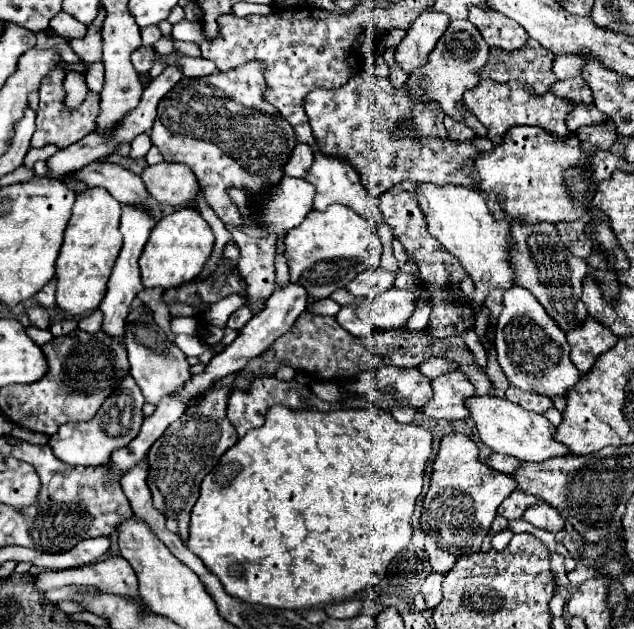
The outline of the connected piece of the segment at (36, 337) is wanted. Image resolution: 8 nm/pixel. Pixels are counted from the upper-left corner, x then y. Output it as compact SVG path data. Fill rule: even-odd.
M32 325L26 328L26 333L39 346L42 346L53 339L53 334L50 332L49 329L45 331L38 329Z

